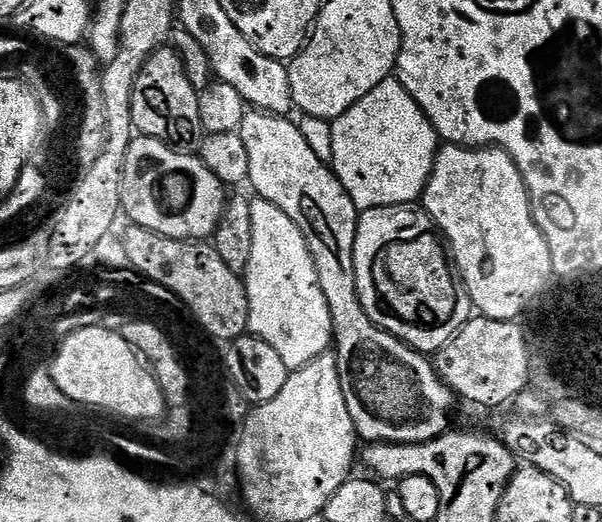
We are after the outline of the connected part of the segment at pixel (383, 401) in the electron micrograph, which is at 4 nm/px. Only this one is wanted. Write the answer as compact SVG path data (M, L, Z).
M254 109L248 110L246 117L241 121L237 134L241 137L241 141L245 141L245 149L249 153L249 187L255 190L254 194L260 199L269 201L273 205L277 205L277 209L281 209L285 213L285 217L289 217L289 221L293 221L293 225L297 225L297 229L301 229L301 233L307 239L309 245L309 253L313 257L313 265L317 273L317 281L321 281L321 293L325 293L325 301L329 301L329 313L333 321L333 350L337 357L337 369L341 373L341 393L345 393L345 405L349 405L349 417L353 417L353 425L355 433L360 440L366 441L368 444L373 443L424 443L430 439L436 439L437 436L444 434L448 430L447 422L451 419L451 406L457 403L457 396L443 379L435 371L435 364L424 352L415 351L407 343L402 343L397 337L393 337L385 329L381 329L369 316L365 313L365 309L359 300L357 293L357 285L355 284L355 266L353 265L353 249L355 248L355 234L357 233L357 225L359 224L359 208L353 205L353 201L349 197L349 193L345 189L345 185L341 185L341 181L336 177L334 171L325 162L324 156L317 150L316 144L312 142L308 136L301 133L298 122L292 121L290 118L282 115L271 115L267 111L257 111Z

